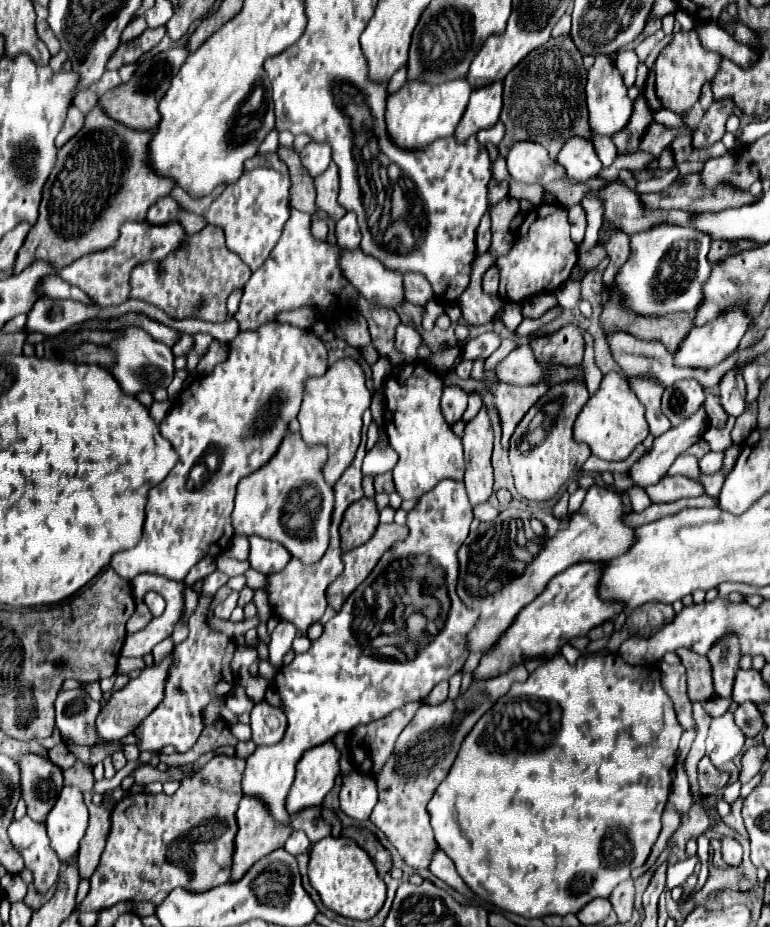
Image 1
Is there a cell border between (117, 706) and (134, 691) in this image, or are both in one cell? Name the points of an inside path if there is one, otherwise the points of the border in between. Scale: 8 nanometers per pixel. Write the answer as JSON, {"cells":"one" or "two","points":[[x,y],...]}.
{"cells":"one","points":[[123,696]]}

